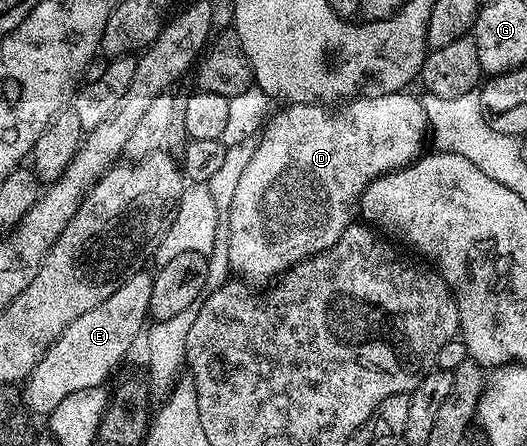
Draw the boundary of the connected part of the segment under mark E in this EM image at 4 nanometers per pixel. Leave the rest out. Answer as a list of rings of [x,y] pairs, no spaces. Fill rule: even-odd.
[[[145,269],[134,271],[123,285],[119,285],[119,289],[115,289],[115,293],[111,293],[111,297],[107,297],[107,301],[83,313],[83,317],[75,317],[75,321],[63,329],[47,353],[43,353],[39,365],[35,365],[28,379],[24,380],[25,405],[34,416],[48,417],[52,411],[59,409],[65,398],[71,397],[71,393],[99,387],[106,382],[105,377],[132,349],[133,342],[142,338],[151,305],[152,284],[150,272],[145,272]]]

